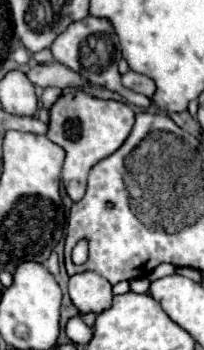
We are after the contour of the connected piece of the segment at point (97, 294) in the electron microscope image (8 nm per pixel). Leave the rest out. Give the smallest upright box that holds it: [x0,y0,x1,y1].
[68,272,112,314]

